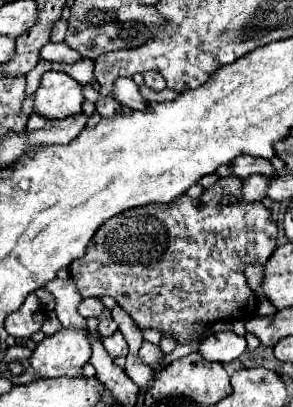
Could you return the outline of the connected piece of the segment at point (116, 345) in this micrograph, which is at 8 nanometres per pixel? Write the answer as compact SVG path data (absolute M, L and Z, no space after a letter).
M116 331L114 335L102 339L102 343L104 343L104 347L106 347L106 351L108 351L108 355L110 355L112 359L116 359L116 357L126 357L126 355L128 355L128 345L126 345L124 335L122 335L120 331Z

